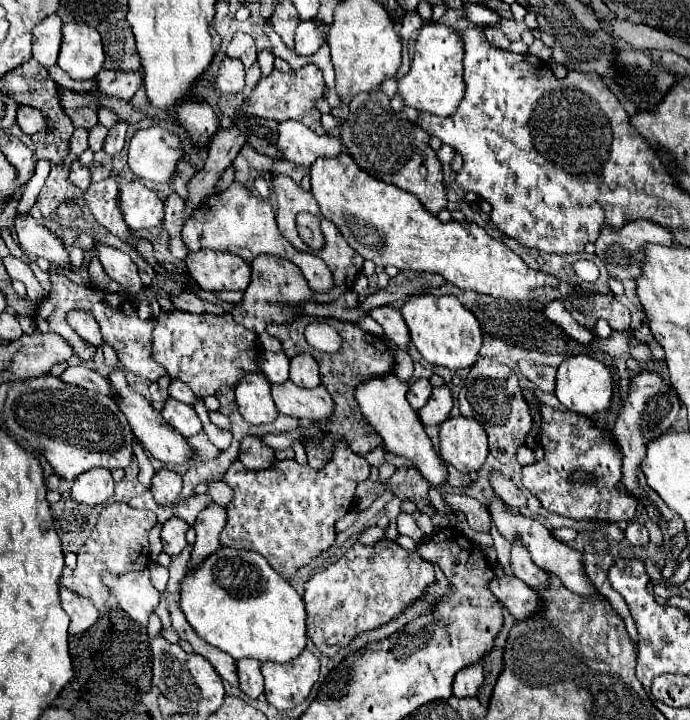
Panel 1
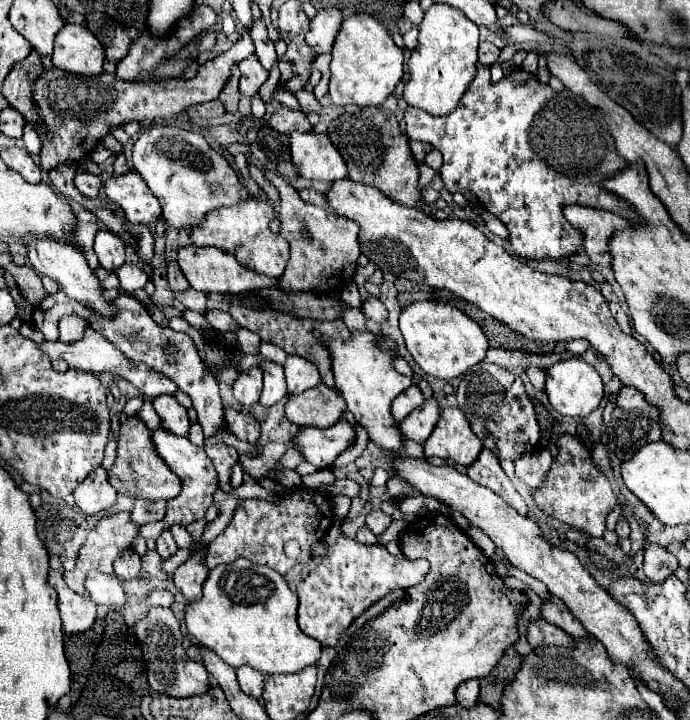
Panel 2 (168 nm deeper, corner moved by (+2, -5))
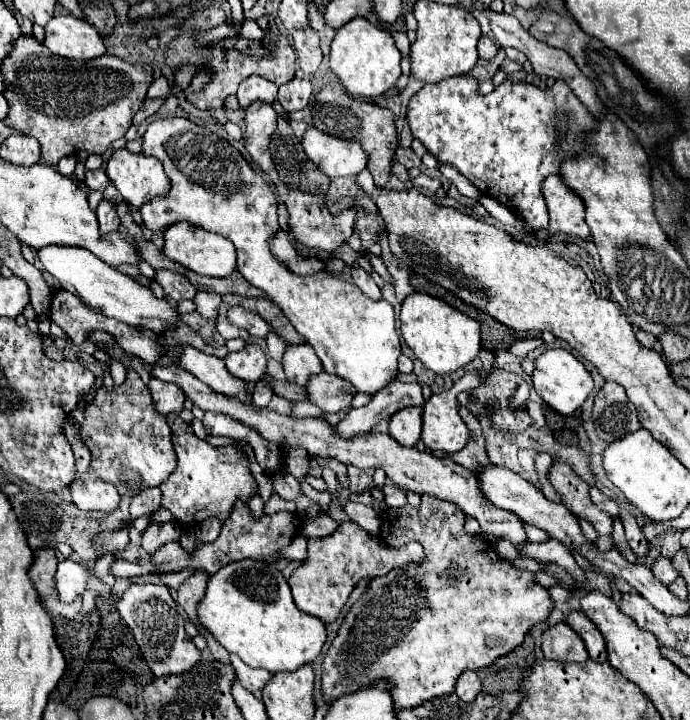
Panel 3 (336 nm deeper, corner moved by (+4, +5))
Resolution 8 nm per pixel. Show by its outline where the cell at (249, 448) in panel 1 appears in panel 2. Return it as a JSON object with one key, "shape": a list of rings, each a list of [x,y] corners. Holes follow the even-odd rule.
{"shape":[[[225,407],[225,419],[227,419],[227,425],[237,439],[243,439],[249,443],[259,441],[261,429],[259,429],[257,419],[251,413],[245,413],[245,411],[239,411],[233,407]]]}

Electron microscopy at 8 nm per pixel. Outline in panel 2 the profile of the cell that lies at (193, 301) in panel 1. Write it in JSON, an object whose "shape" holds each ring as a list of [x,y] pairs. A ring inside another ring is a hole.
{"shape":[[[205,311],[205,317],[207,317],[207,321],[217,331],[237,331],[239,329],[239,323],[229,313],[223,313],[223,311]]]}

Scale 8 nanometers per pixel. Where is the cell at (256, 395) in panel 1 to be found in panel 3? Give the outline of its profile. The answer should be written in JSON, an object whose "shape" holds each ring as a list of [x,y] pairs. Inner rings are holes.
{"shape":[[[247,343],[243,351],[237,351],[237,353],[229,353],[225,357],[225,365],[227,365],[227,371],[231,375],[235,375],[237,379],[241,381],[247,381],[247,383],[257,383],[261,381],[261,377],[265,375],[265,353],[257,347],[257,345],[251,345]]]}

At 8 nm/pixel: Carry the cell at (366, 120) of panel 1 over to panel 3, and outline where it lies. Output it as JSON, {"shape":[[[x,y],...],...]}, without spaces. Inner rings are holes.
{"shape":[[[329,83],[317,97],[311,101],[313,125],[333,137],[341,137],[345,141],[359,141],[363,151],[367,153],[367,169],[377,187],[383,187],[391,177],[391,161],[397,147],[397,127],[393,121],[393,113],[375,103],[367,103],[361,99],[353,99],[345,95],[339,83]]]}

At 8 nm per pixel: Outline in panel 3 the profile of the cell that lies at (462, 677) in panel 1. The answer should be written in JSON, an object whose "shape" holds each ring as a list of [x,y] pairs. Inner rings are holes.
{"shape":[[[465,671],[459,679],[457,679],[457,685],[455,685],[455,693],[461,701],[465,703],[471,703],[475,701],[477,693],[481,691],[481,681],[477,677],[475,671]]]}

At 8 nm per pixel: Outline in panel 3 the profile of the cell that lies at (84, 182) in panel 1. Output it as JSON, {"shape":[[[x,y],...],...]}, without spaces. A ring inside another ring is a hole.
{"shape":[[[97,169],[97,171],[85,171],[85,185],[89,189],[97,189],[97,191],[105,191],[109,179],[105,175],[105,171]]]}

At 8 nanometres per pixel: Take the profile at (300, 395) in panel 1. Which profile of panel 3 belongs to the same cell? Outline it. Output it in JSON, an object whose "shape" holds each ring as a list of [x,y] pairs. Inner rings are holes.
{"shape":[[[325,371],[313,375],[305,391],[307,399],[325,413],[339,413],[341,409],[347,409],[355,395],[355,389],[351,389],[349,381],[343,381],[341,377],[329,375]]]}

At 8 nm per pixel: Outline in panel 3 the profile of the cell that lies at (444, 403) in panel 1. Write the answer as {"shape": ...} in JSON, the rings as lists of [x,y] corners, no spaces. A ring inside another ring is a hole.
{"shape":[[[407,407],[391,417],[389,435],[405,447],[415,447],[417,441],[421,439],[421,427],[423,427],[423,409]]]}

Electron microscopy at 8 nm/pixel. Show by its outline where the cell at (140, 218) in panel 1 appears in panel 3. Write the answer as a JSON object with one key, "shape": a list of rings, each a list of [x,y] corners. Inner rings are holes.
{"shape":[[[119,149],[109,157],[105,173],[135,211],[155,197],[167,195],[171,189],[169,177],[155,157],[129,153],[127,149]]]}

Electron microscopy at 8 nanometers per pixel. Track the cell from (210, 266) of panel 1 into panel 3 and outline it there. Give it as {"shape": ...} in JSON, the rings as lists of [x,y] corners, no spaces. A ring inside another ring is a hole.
{"shape":[[[179,221],[179,223],[167,227],[163,253],[169,261],[175,261],[181,267],[185,267],[197,275],[229,277],[237,269],[235,247],[231,245],[231,241],[225,241],[225,237],[219,237],[215,233],[207,233],[195,225],[187,225],[187,221]]]}

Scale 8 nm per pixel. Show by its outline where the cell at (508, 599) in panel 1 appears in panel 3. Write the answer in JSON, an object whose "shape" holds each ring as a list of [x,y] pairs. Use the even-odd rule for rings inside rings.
{"shape":[[[557,623],[543,631],[543,643],[541,643],[543,655],[547,659],[561,659],[561,661],[587,661],[587,649],[579,635],[567,627],[565,623]]]}

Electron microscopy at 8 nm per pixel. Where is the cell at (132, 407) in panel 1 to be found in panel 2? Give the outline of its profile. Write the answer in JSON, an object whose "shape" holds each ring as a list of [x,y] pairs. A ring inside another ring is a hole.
{"shape":[[[157,429],[153,431],[153,443],[157,447],[157,453],[163,457],[163,461],[171,467],[171,471],[175,471],[179,477],[181,477],[181,483],[183,483],[183,489],[177,497],[169,499],[167,501],[167,515],[163,521],[157,521],[157,523],[149,523],[149,525],[143,525],[139,529],[139,533],[145,537],[145,539],[157,539],[161,535],[161,531],[165,531],[169,525],[173,523],[179,523],[179,525],[189,525],[197,519],[203,519],[205,517],[205,511],[207,507],[213,503],[213,493],[215,489],[219,487],[219,479],[217,479],[217,471],[211,463],[211,459],[207,457],[205,449],[203,447],[197,447],[193,445],[187,437],[177,437],[165,429]]]}

